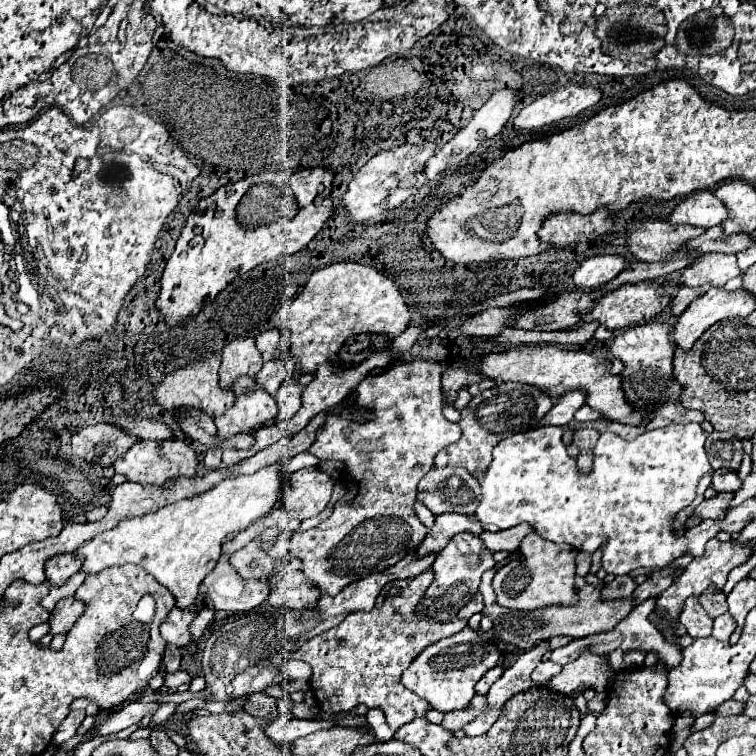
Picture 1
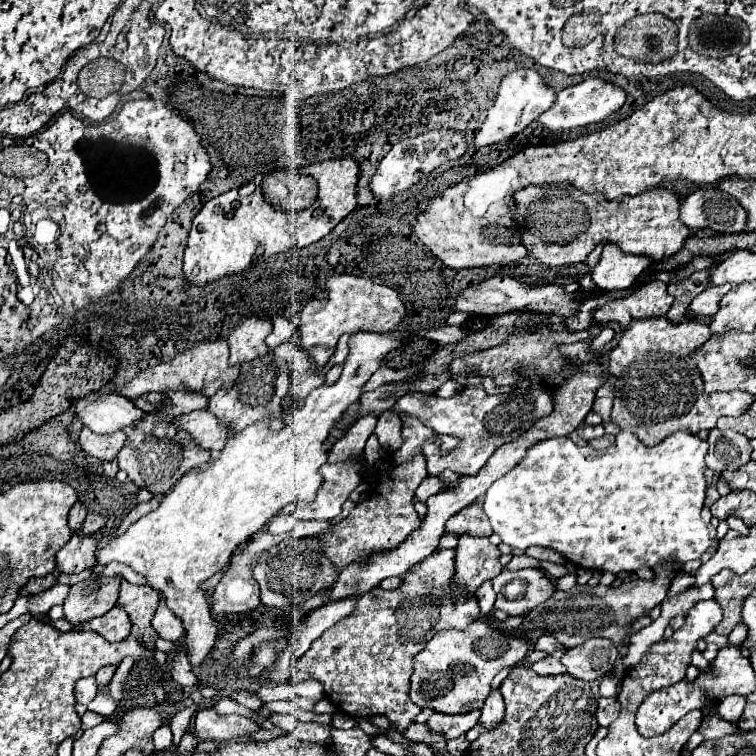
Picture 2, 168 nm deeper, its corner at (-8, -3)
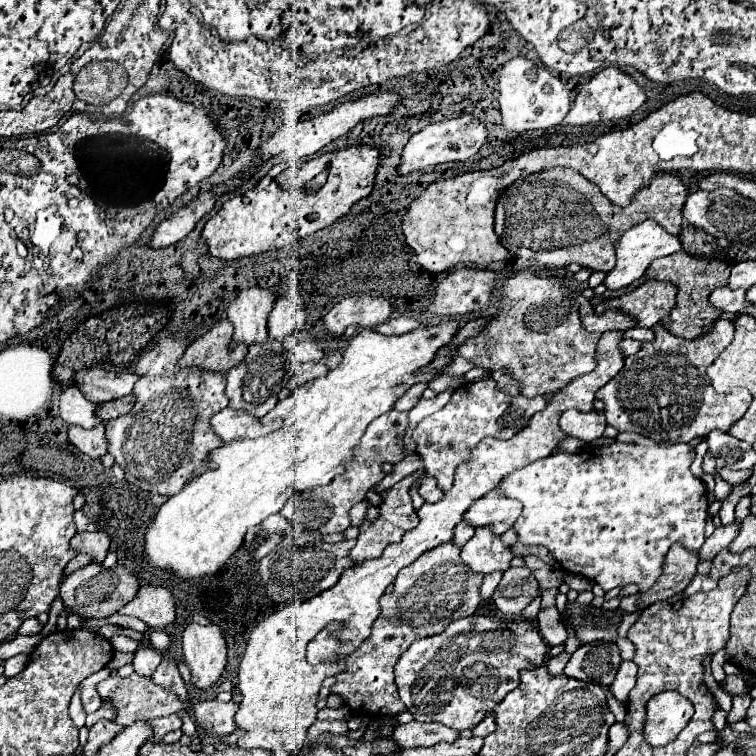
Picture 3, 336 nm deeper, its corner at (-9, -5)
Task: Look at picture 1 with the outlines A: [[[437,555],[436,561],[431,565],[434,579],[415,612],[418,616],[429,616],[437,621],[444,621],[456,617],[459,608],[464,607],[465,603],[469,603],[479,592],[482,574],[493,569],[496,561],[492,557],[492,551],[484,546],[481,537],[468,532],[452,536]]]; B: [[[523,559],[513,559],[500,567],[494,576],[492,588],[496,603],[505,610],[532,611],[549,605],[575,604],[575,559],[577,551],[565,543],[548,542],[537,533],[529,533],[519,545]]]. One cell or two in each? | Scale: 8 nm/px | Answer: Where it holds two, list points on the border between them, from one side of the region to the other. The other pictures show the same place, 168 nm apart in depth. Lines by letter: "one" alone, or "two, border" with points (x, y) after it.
A: one
B: one

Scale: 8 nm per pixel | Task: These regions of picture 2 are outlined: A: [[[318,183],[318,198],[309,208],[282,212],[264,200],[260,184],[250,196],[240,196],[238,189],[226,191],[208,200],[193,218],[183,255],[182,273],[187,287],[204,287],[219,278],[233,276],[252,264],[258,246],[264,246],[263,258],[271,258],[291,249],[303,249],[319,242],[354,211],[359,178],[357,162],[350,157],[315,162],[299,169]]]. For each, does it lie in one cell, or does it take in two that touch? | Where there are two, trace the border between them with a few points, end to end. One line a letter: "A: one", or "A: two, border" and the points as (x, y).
A: one

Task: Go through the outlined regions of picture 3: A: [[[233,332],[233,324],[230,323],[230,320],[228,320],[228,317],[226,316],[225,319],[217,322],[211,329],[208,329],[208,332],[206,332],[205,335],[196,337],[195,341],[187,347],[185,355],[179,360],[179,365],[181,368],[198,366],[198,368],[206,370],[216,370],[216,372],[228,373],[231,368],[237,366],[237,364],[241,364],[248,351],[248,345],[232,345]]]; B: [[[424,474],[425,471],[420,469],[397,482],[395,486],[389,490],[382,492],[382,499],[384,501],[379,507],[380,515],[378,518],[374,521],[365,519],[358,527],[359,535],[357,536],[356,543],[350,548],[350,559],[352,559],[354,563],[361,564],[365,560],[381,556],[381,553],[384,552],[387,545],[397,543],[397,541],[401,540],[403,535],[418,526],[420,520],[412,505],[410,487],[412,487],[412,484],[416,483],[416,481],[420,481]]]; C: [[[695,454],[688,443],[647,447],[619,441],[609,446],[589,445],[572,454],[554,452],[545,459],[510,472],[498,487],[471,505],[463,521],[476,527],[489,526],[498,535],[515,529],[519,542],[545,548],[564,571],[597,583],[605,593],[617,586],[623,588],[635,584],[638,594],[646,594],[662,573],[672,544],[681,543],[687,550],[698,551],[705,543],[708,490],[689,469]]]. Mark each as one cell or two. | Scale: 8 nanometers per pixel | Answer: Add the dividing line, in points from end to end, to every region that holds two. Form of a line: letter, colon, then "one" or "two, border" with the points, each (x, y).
A: one
B: one
C: two, border (497, 487), (509, 497), (516, 499), (521, 505), (521, 511), (512, 527)

